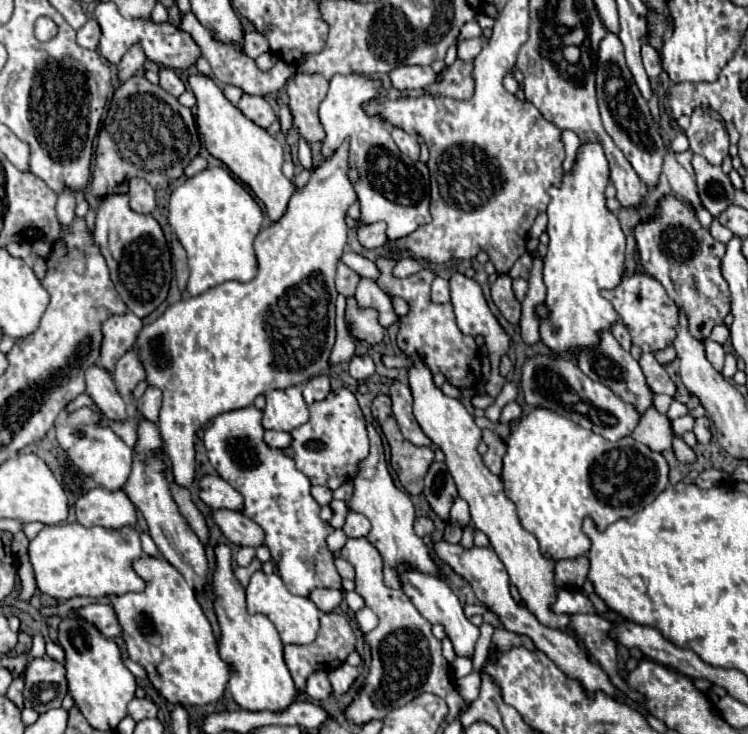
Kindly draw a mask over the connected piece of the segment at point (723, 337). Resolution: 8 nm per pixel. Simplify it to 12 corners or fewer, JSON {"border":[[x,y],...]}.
{"border":[[725,323],[715,325],[711,341],[725,343],[729,339],[729,327]]}

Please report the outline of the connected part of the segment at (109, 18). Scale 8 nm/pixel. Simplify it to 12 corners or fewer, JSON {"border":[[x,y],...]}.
{"border":[[97,3],[99,53],[119,63],[141,43],[159,67],[187,69],[201,55],[171,23],[125,19],[115,3]]}

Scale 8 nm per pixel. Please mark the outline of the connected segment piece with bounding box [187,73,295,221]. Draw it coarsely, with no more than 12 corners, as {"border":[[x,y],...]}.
{"border":[[211,77],[187,81],[203,147],[285,213],[293,183],[281,143],[249,121]]}

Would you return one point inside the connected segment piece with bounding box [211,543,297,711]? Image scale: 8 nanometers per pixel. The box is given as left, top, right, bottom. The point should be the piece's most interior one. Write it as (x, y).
(261, 681)

